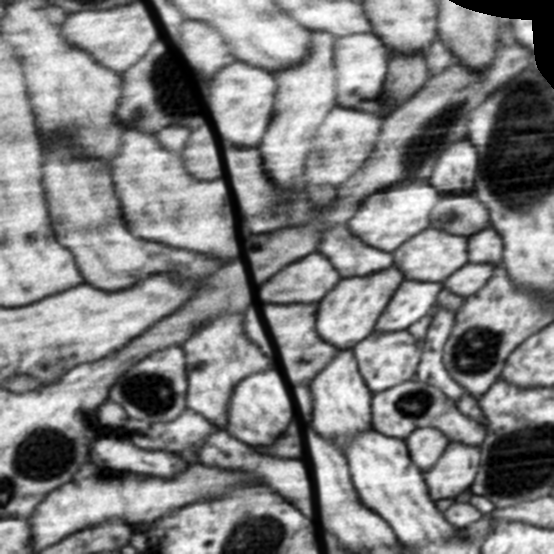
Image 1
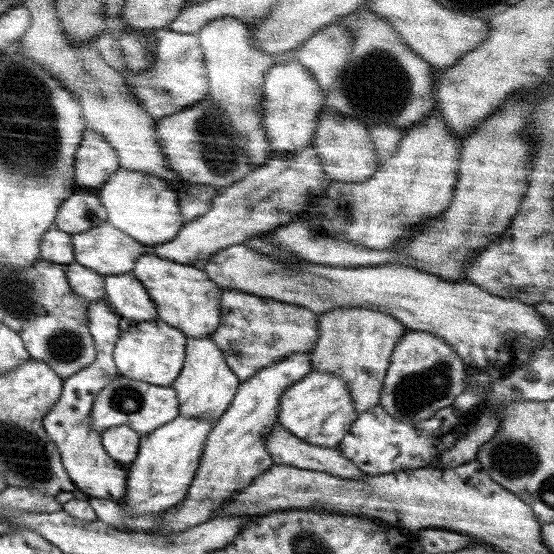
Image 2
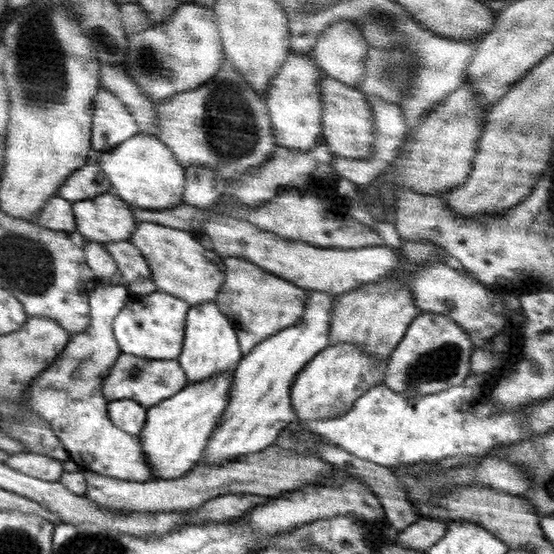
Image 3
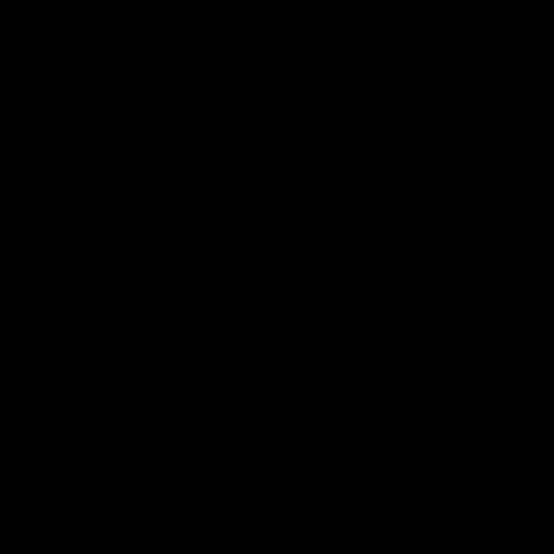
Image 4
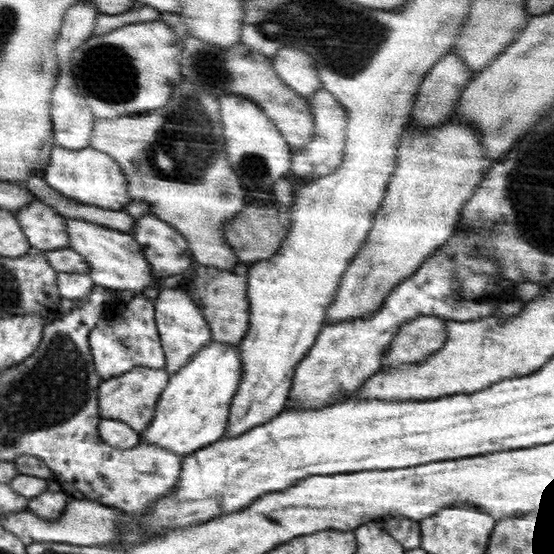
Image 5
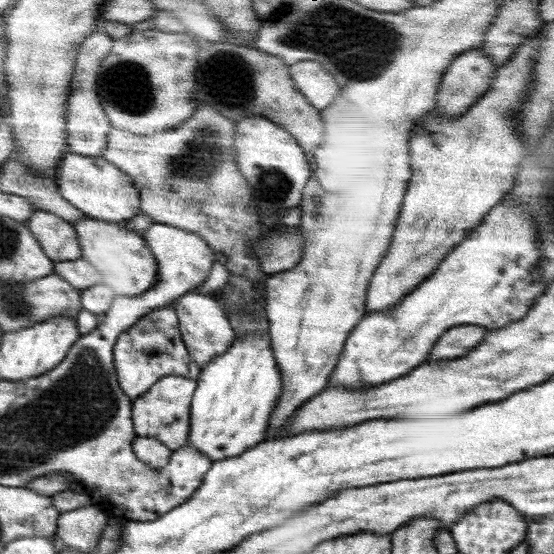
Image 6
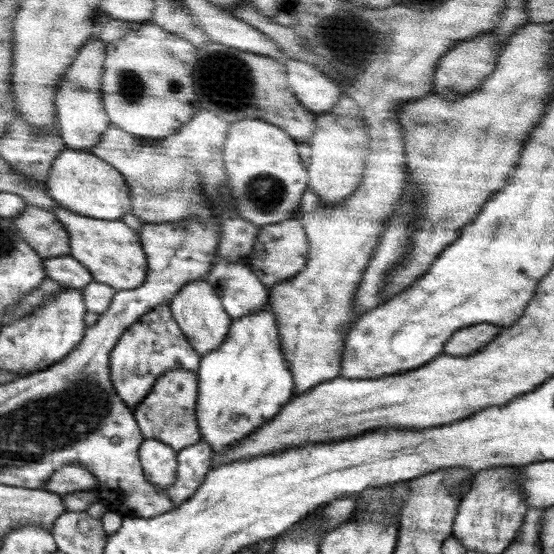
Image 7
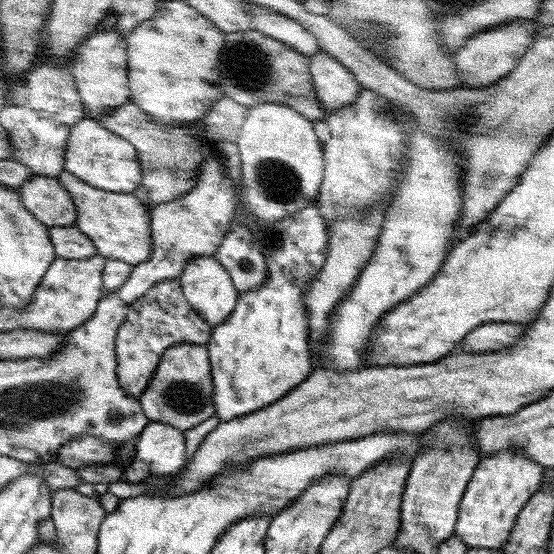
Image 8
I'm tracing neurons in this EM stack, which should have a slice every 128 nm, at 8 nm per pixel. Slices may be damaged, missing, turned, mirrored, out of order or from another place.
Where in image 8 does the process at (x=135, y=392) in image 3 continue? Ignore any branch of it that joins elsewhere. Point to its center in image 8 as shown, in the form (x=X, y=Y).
(x=182, y=396)

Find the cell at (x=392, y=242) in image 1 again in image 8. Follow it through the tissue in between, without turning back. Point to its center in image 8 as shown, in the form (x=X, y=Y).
(x=95, y=154)

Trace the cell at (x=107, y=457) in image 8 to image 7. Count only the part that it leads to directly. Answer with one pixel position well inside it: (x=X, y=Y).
(x=72, y=479)

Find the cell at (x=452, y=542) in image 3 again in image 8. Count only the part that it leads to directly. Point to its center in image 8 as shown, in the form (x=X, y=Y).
(x=486, y=517)

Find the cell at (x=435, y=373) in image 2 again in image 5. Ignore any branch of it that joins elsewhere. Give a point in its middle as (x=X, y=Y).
(x=416, y=341)

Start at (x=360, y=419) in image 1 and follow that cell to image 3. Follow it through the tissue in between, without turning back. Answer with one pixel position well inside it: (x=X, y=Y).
(x=212, y=346)

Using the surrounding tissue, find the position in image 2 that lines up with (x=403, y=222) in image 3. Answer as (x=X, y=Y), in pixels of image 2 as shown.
(x=393, y=236)

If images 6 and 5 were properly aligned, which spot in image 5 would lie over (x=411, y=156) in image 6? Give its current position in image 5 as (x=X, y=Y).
(x=389, y=148)

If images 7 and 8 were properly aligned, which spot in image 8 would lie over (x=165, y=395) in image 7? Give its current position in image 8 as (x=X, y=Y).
(x=172, y=375)

